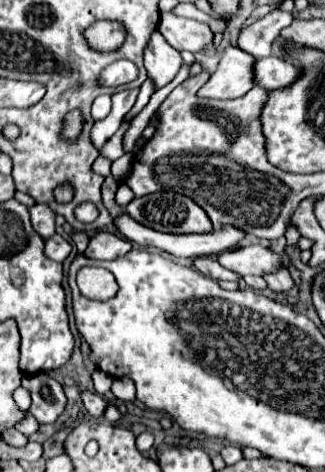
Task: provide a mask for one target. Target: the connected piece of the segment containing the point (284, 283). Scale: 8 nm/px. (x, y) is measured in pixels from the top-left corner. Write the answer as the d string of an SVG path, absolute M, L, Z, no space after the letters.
M287 269L279 271L277 275L265 275L265 281L267 281L267 285L269 285L269 289L273 293L287 293L295 285L295 281L291 279L291 275L289 275Z

